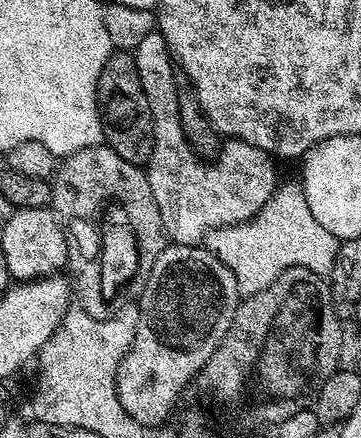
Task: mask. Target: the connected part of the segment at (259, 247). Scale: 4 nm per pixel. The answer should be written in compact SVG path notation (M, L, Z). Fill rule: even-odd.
M293 182L293 184L282 183L273 197L266 202L263 210L249 223L232 224L226 228L212 228L205 236L203 246L211 254L215 254L219 262L223 262L227 270L231 270L231 274L235 274L238 293L242 297L247 297L259 294L259 290L267 290L267 286L275 282L277 275L288 268L306 268L315 274L328 277L335 266L339 241L331 234L331 230L323 230L323 226L319 226L315 214L311 214L311 206L307 206L305 189L300 183Z

